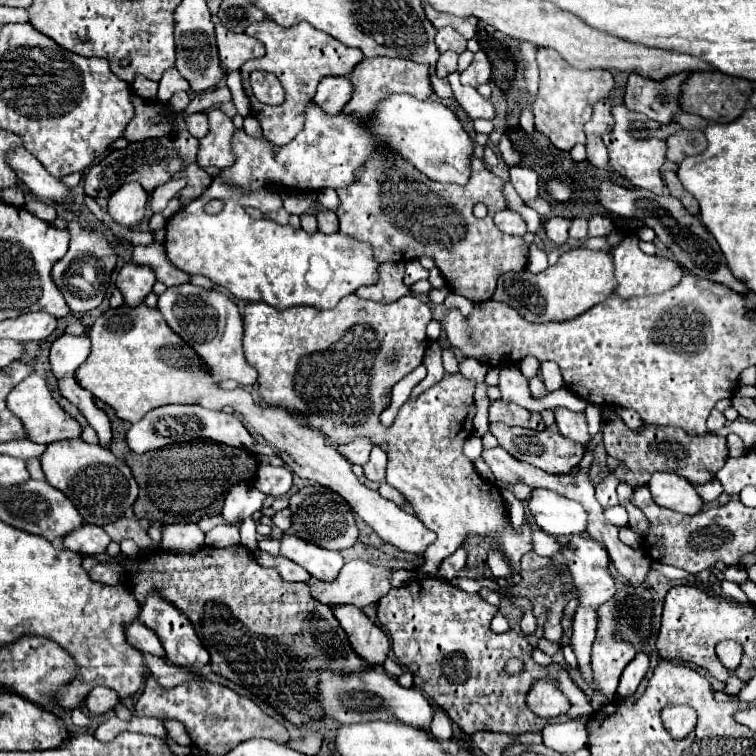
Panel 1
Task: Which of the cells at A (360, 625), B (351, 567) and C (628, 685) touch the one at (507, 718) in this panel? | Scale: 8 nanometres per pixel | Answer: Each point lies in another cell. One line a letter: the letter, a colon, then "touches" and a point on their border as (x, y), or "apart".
A: touches (389, 640)
B: touches (384, 595)
C: apart

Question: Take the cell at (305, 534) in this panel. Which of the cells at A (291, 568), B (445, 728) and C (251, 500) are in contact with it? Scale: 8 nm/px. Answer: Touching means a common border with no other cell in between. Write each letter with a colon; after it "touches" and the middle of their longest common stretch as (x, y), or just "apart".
A: apart
B: apart
C: apart

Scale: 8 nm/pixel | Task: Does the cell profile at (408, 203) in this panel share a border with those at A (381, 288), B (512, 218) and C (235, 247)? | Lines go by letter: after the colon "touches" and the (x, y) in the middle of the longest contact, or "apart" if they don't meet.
A: touches (391, 261)
B: touches (501, 229)
C: touches (361, 241)

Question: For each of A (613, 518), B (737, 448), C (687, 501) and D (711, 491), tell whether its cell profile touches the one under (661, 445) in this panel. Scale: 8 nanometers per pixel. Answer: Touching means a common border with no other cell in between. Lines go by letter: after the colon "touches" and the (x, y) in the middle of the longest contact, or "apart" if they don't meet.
A: touches (610, 506)
B: touches (727, 447)
C: touches (669, 472)
D: touches (704, 482)

